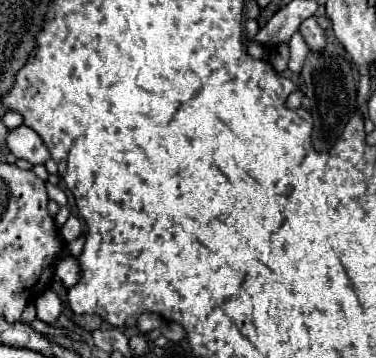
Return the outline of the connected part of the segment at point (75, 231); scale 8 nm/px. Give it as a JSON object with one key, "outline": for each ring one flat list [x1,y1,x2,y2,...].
{"outline":[[69,216,67,222,65,222,63,228,61,228,61,234,63,234,63,238,65,238,67,242,75,240,75,238,81,234,81,222,79,222,79,218,77,218,77,216]]}

